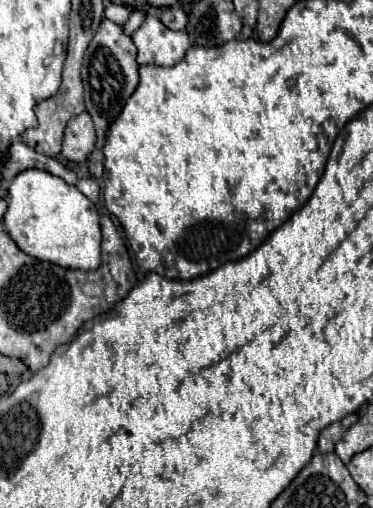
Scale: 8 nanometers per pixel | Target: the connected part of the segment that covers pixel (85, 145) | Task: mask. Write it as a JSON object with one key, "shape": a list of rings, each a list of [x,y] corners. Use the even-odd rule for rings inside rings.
{"shape":[[[85,110],[67,122],[61,154],[71,162],[85,162],[89,152],[95,148],[95,140],[97,136],[91,114]]]}

